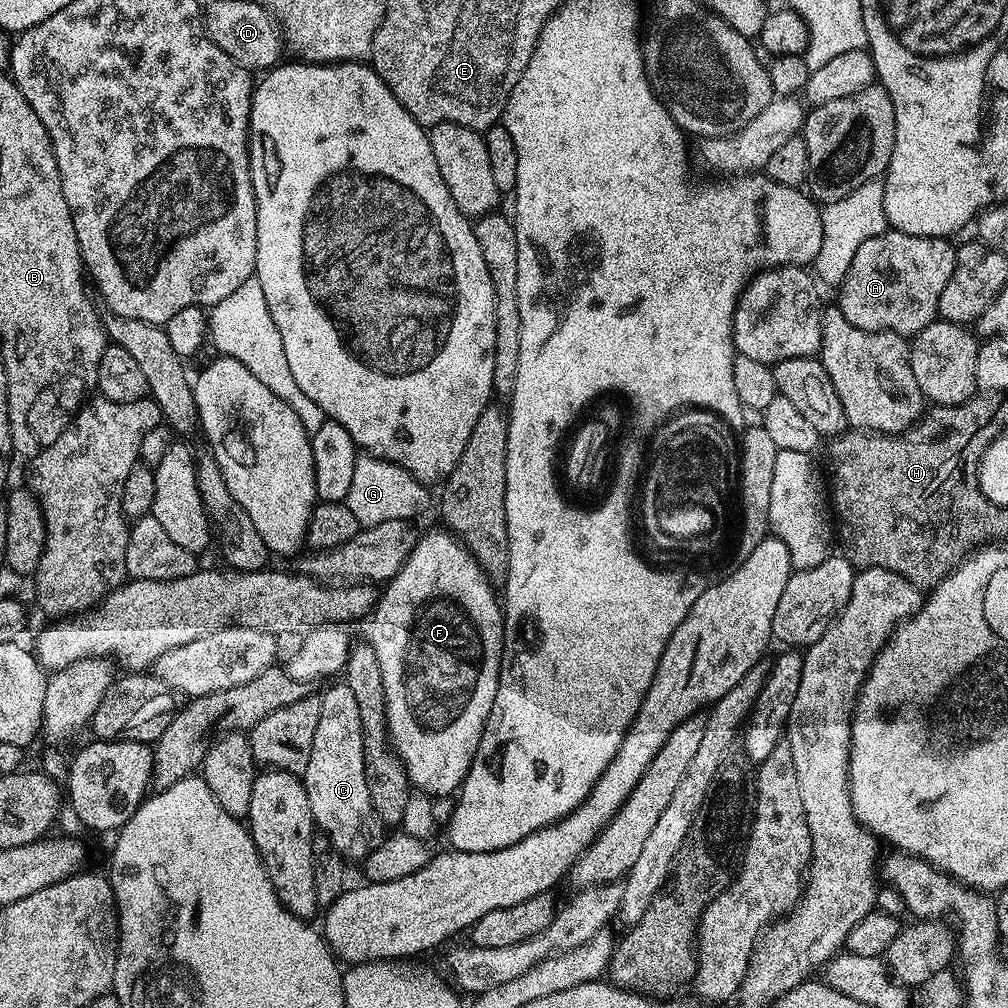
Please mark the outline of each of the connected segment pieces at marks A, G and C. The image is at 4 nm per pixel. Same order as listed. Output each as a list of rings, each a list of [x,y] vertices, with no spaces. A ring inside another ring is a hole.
[[[895,230],[862,242],[858,254],[854,254],[854,262],[850,262],[850,270],[846,270],[846,278],[838,285],[838,306],[846,322],[867,332],[893,332],[905,338],[918,335],[931,320],[937,319],[938,298],[942,298],[942,290],[946,290],[946,282],[952,280],[956,261],[952,242],[943,236],[915,236]]]
[[[367,454],[357,455],[354,479],[350,481],[347,506],[361,526],[378,526],[378,522],[415,521],[415,516],[428,504],[429,489],[413,478],[402,466]]]
[[[337,682],[322,692],[320,705],[322,715],[314,733],[314,746],[310,746],[310,762],[302,773],[306,798],[310,798],[312,822],[345,861],[363,862],[380,843],[382,825],[370,806],[370,790],[366,790],[358,701],[348,684]]]

